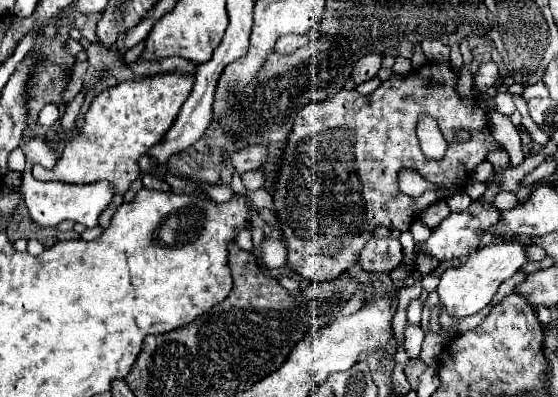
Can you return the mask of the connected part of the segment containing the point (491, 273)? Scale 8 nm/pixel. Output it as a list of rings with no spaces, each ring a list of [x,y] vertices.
[[[499,242],[481,250],[475,250],[467,256],[467,260],[459,268],[447,268],[441,274],[441,282],[437,286],[439,294],[439,312],[445,312],[451,318],[465,318],[479,310],[483,310],[493,296],[497,294],[499,284],[503,284],[507,278],[511,278],[523,264],[527,262],[525,248],[521,244],[513,242]]]

